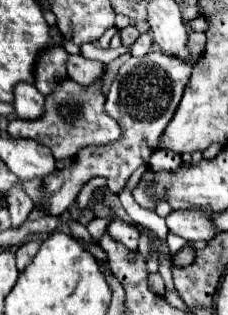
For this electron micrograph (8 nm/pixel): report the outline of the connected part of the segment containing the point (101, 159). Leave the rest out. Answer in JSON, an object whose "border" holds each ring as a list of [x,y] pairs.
{"border":[[[149,52],[143,58],[129,58],[121,68],[117,78],[113,80],[105,110],[109,116],[113,116],[121,126],[121,138],[117,138],[113,144],[107,146],[89,146],[83,148],[75,158],[75,164],[69,168],[63,168],[57,176],[47,176],[41,184],[41,204],[35,206],[29,212],[27,222],[45,218],[45,216],[59,216],[65,212],[77,198],[81,186],[89,182],[95,176],[107,178],[107,188],[115,194],[119,194],[129,180],[129,176],[145,164],[141,156],[143,144],[155,152],[161,144],[161,136],[165,132],[165,126],[173,118],[185,84],[191,76],[191,64],[177,56],[167,56],[163,52]]]}

